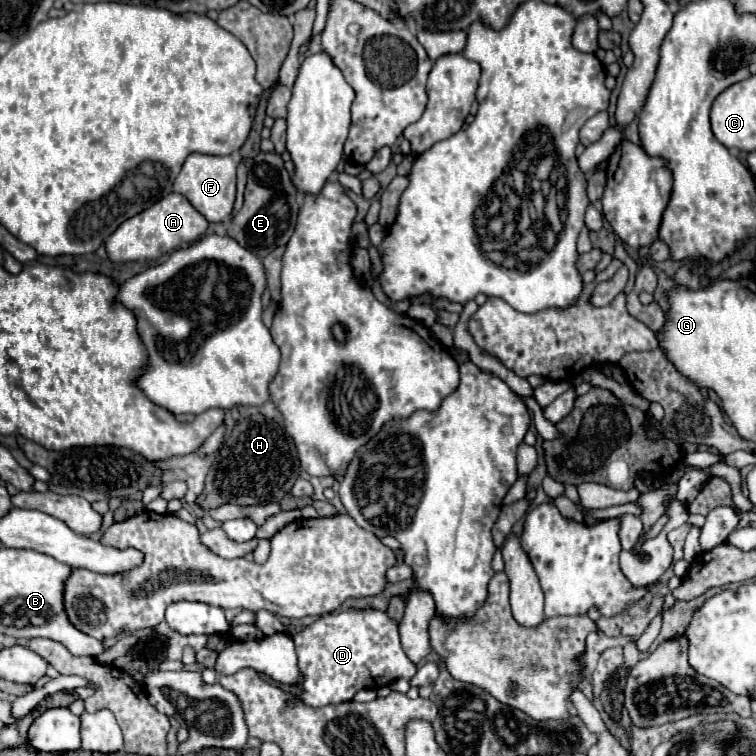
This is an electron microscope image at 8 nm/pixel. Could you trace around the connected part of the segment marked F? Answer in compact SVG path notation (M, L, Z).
M192 153L182 165L180 175L174 181L174 191L184 195L192 207L202 213L210 223L222 223L232 217L234 199L236 199L236 163L230 155L214 157Z

